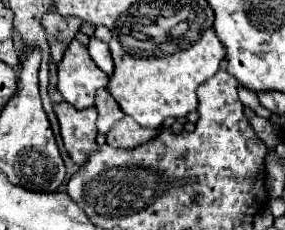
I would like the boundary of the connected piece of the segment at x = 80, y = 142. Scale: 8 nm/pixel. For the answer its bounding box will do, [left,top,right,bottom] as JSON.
[55,101,97,167]

